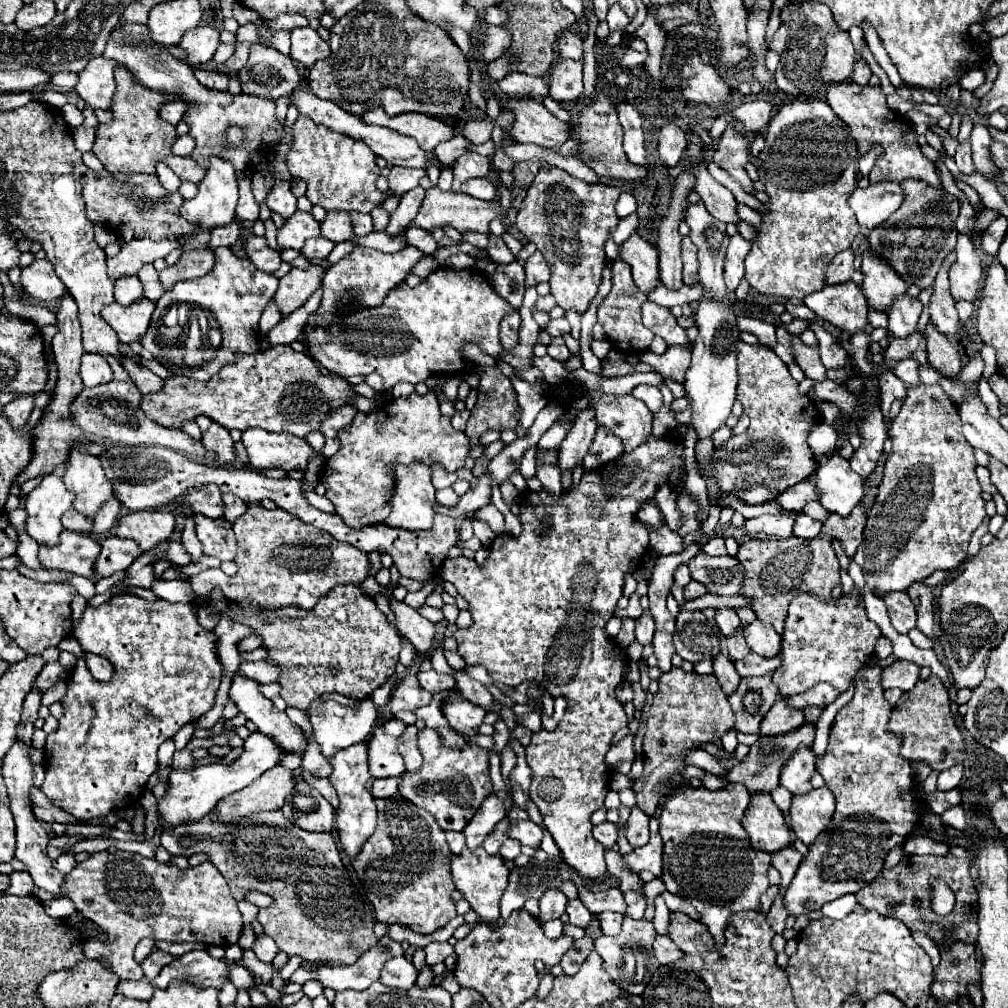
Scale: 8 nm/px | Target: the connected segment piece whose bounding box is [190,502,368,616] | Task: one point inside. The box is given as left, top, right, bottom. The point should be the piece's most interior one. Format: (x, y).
(281, 561)

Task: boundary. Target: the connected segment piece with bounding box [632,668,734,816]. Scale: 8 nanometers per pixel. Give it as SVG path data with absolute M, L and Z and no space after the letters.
M672 668L660 676L660 690L654 696L650 718L646 722L644 736L644 772L634 780L632 790L636 792L636 804L644 814L654 816L660 802L674 794L686 780L676 770L682 770L684 758L690 750L698 750L702 744L720 740L724 732L734 728L734 714L730 710L726 692L720 688L714 674L694 674L681 668Z

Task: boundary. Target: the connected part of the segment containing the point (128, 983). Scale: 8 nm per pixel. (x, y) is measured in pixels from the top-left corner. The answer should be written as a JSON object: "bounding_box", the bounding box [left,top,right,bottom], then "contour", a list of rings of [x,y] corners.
{"bounding_box":[116,978,148,1000],"contour":[[[140,978],[140,980],[120,980],[116,992],[122,994],[124,998],[148,1000],[148,982],[146,982],[146,978]]]}

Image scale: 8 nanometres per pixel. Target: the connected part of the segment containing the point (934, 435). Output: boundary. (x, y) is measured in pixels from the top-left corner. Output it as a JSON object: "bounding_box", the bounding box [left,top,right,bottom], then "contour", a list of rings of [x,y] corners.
{"bounding_box":[854,386,986,598],"contour":[[[916,386],[916,388],[908,388],[908,396],[902,404],[902,410],[900,414],[896,416],[896,420],[892,422],[892,430],[890,430],[890,438],[892,438],[892,450],[890,450],[890,456],[888,456],[888,462],[884,466],[884,478],[882,478],[882,484],[880,484],[880,492],[876,496],[876,502],[874,506],[870,508],[868,512],[868,520],[866,520],[866,526],[864,526],[864,542],[862,546],[856,550],[854,554],[854,562],[858,562],[862,566],[862,572],[866,576],[866,584],[870,588],[876,590],[876,596],[880,598],[884,592],[892,592],[892,590],[906,590],[910,588],[910,584],[918,582],[918,580],[924,580],[928,578],[932,572],[936,570],[956,570],[964,560],[966,560],[966,550],[968,550],[968,542],[970,542],[970,536],[972,536],[972,530],[976,530],[976,526],[982,522],[982,518],[986,516],[986,510],[984,510],[984,500],[980,498],[980,484],[976,480],[976,458],[974,458],[974,448],[966,442],[964,434],[962,434],[962,420],[958,418],[958,410],[956,406],[948,400],[948,396],[942,392],[940,386]]]}

